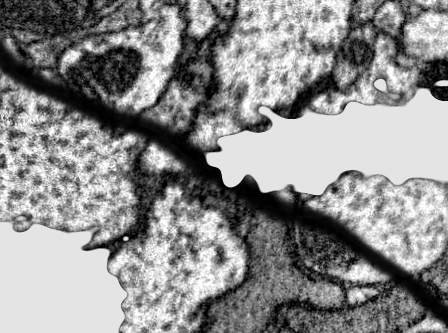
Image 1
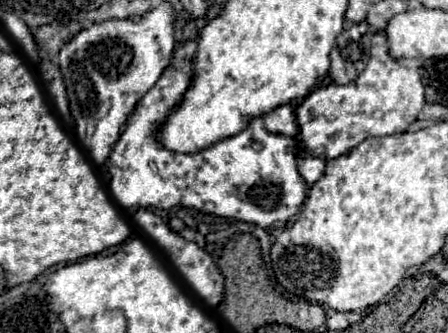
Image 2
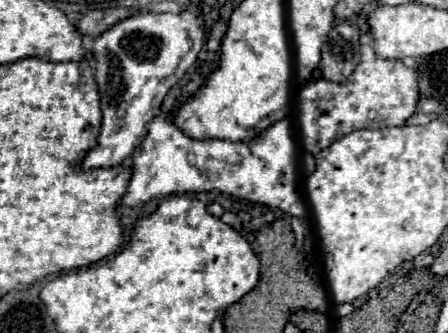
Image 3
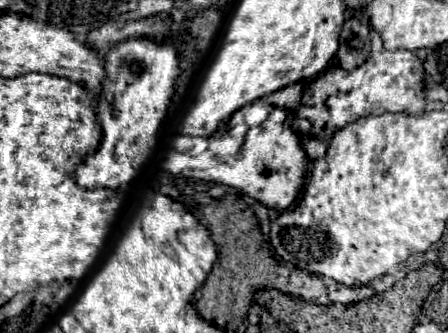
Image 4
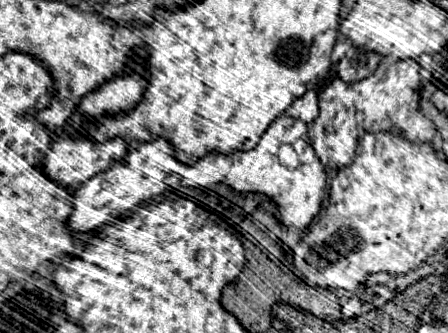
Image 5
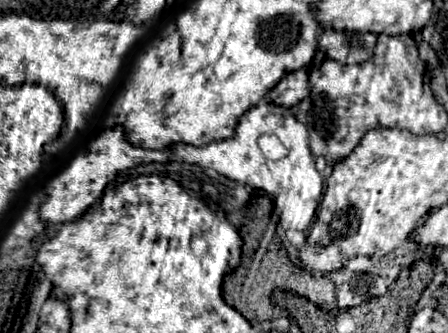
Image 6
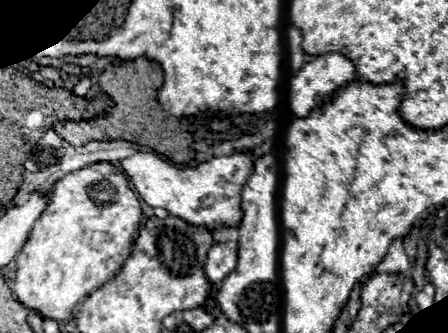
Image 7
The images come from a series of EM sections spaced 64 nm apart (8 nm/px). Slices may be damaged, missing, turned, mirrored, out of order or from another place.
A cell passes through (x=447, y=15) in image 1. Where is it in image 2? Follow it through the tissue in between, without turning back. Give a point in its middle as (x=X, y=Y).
(x=427, y=32)

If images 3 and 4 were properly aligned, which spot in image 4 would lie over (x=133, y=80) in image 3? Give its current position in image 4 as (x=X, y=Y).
(x=132, y=102)

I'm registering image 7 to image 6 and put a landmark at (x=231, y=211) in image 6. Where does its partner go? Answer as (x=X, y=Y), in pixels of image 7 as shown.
(x=194, y=125)

